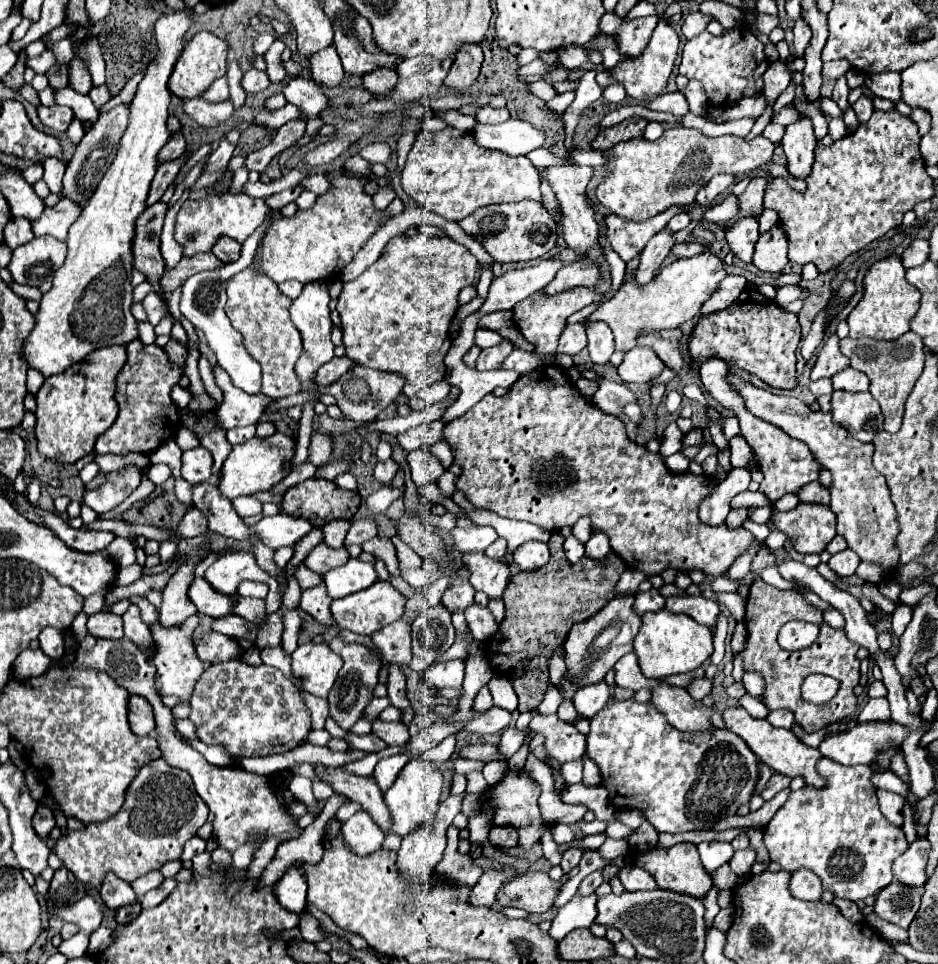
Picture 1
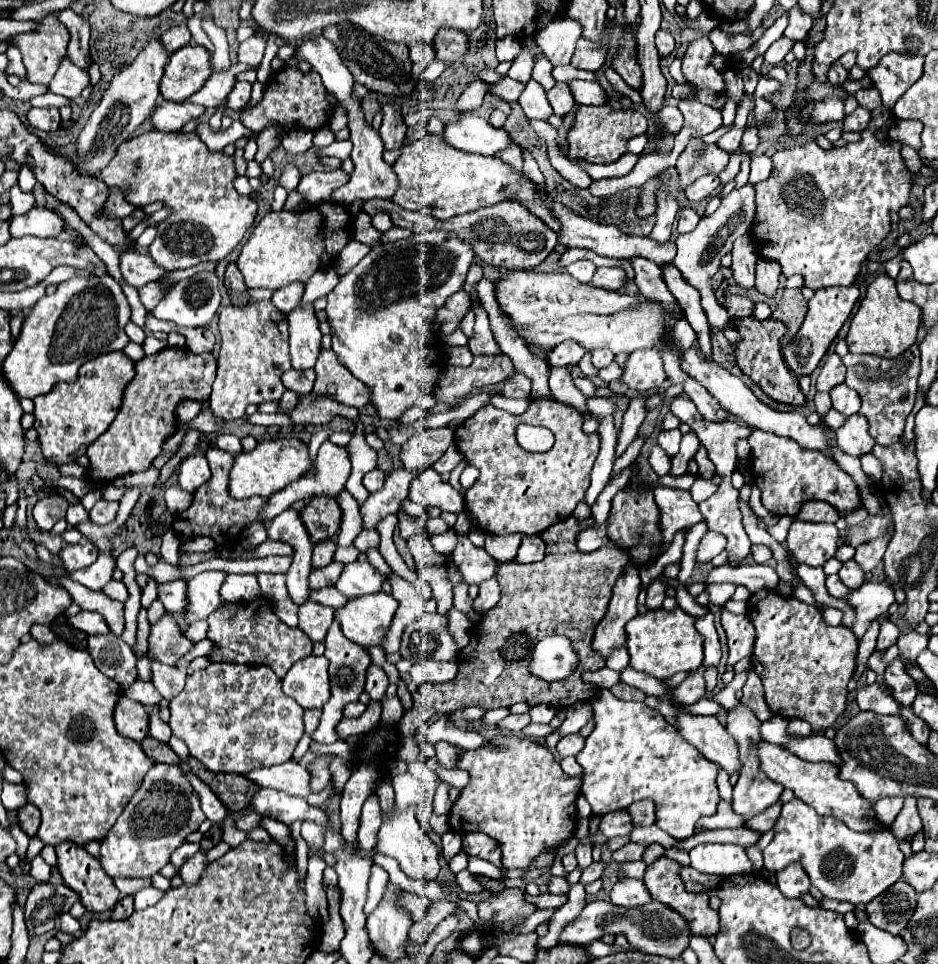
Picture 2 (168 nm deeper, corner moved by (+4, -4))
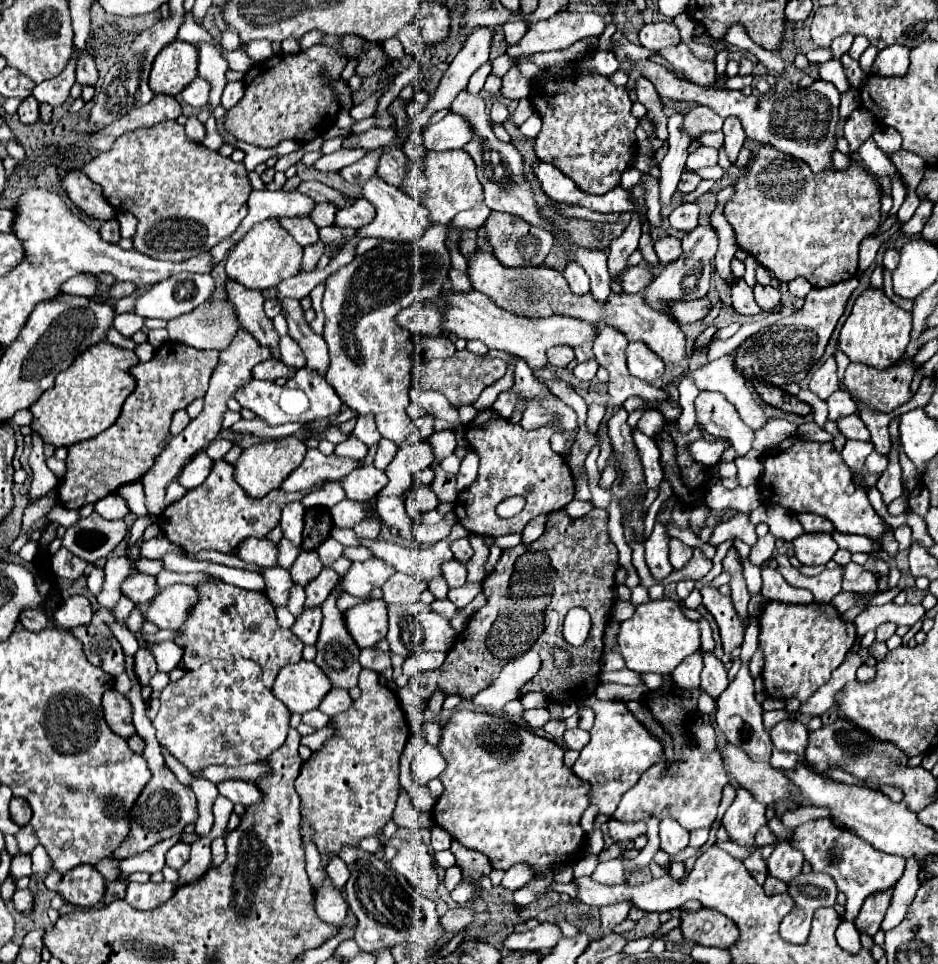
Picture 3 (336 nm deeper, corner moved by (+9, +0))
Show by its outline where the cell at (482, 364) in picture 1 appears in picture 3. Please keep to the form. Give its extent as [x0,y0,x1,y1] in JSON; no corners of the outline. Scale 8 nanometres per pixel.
[413,350,507,406]

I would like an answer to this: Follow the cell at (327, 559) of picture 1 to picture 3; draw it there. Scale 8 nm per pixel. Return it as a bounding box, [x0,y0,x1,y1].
[305,568,341,608]

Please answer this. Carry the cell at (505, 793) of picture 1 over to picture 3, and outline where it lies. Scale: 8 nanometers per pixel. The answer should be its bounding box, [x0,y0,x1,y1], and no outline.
[433,710,589,874]

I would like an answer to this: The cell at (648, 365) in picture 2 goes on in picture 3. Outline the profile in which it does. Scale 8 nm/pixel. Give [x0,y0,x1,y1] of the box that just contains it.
[627,342,665,384]

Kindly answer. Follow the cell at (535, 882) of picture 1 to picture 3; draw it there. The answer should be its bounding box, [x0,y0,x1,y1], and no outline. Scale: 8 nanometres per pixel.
[441,906,477,932]

